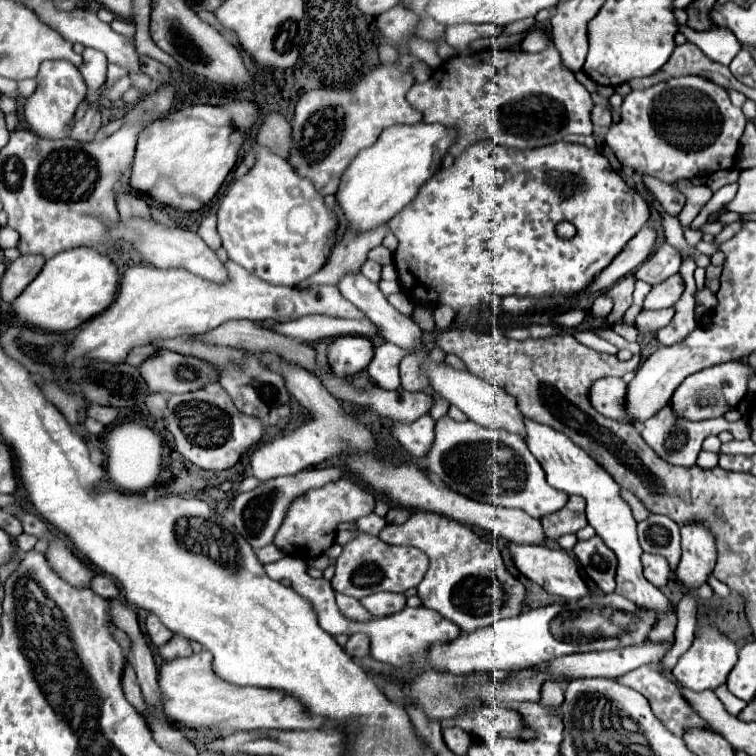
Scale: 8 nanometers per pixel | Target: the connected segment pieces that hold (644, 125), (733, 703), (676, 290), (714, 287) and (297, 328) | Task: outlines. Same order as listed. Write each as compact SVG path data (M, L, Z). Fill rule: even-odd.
M680 76L674 78L674 98L672 80L624 96L620 120L608 128L606 144L620 164L634 168L638 176L650 174L672 184L680 178L734 168L744 126L746 116L730 102L724 88L698 76Z
M720 684L720 688L716 688L714 694L720 698L720 702L724 704L724 708L726 708L730 714L734 714L734 716L738 716L742 708L746 708L746 702L740 700L740 698L736 698L736 696L728 690L726 684Z
M680 274L670 276L668 280L662 280L660 284L654 284L650 294L644 300L646 310L658 310L658 308L668 308L678 302L678 298L684 292L684 280Z
M708 266L708 268L706 268L706 286L708 286L708 290L712 290L714 294L718 292L718 278L720 278L720 272L722 272L720 266Z
M312 314L304 316L300 320L284 322L274 326L276 332L302 340L302 342L318 342L324 338L336 338L342 334L368 334L368 332L378 332L378 328L372 322L358 322L358 320L344 320L344 318L334 318L334 316L322 316L322 314Z

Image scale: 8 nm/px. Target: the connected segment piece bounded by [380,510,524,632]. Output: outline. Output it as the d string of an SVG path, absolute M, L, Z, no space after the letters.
M416 510L404 524L386 524L380 532L380 540L388 544L412 544L428 554L430 568L418 584L422 606L440 612L444 618L458 624L462 632L490 626L500 618L510 618L520 612L524 584L506 570L500 552L478 538L466 524Z

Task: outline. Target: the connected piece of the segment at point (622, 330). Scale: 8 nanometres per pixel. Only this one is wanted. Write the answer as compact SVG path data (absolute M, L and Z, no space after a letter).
M618 322L612 325L612 329L628 342L637 341L638 332L634 326L628 326L624 323Z

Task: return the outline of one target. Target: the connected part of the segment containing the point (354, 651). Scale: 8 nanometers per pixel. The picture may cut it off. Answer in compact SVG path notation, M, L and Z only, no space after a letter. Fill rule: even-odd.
M358 632L358 634L352 634L348 644L346 644L346 652L352 656L352 658L364 658L370 654L370 640L368 640L368 634L364 632Z

